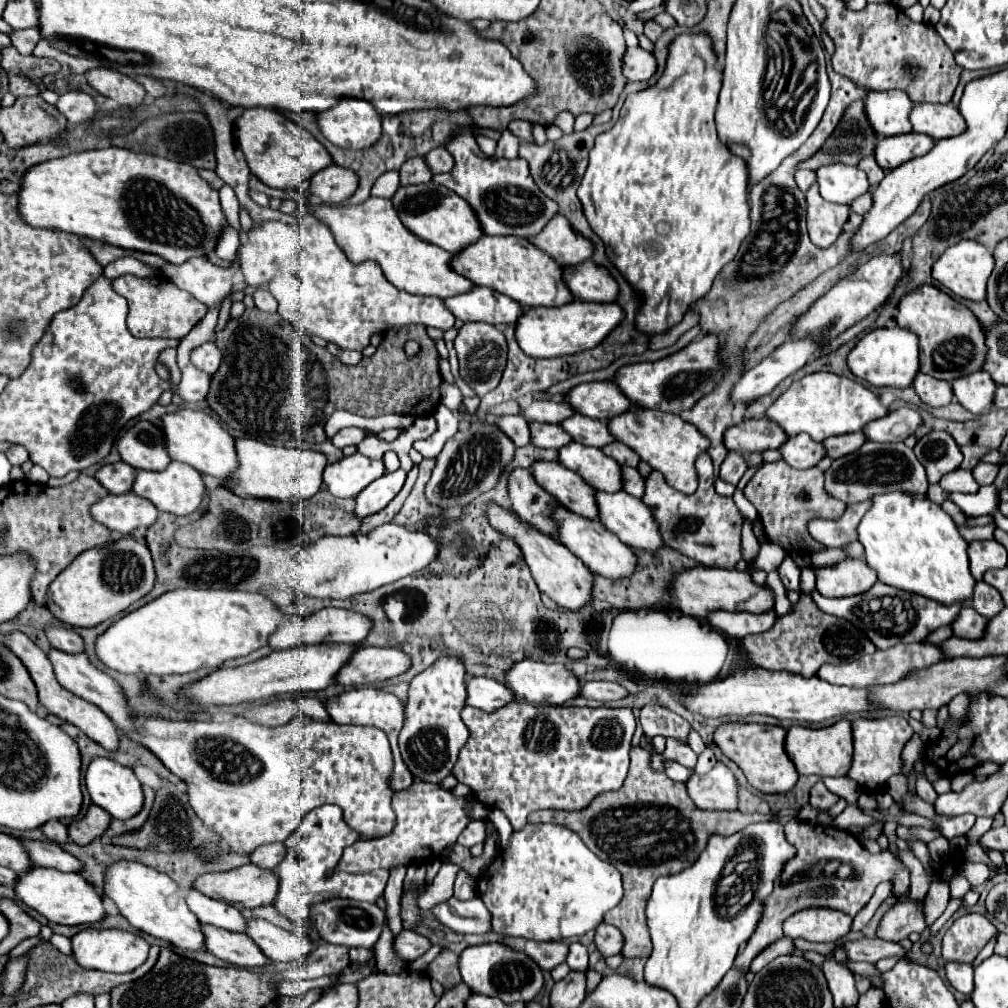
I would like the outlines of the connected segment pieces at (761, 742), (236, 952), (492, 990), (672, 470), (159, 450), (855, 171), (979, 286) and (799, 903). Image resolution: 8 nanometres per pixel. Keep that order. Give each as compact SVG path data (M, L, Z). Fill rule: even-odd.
M724 723L714 733L716 745L728 755L732 761L740 765L750 785L764 793L786 793L798 781L798 771L790 761L784 741L786 729L778 725L756 725L756 723Z
M200 923L200 929L204 931L208 953L216 955L222 961L238 967L260 967L268 963L268 957L246 935L210 927L208 923Z
M484 943L466 947L458 957L458 967L464 983L474 991L488 997L504 999L504 1003L532 1001L544 985L542 969L524 953L514 951L502 943Z
M632 407L614 419L610 419L608 429L612 431L614 439L628 445L632 451L640 455L642 461L646 461L652 469L660 471L668 485L682 493L694 493L698 487L698 477L694 469L696 457L706 451L708 439L690 423L682 421L674 413L664 413L660 409L644 409L644 407Z
M138 421L130 427L118 441L118 453L134 469L164 471L172 461L164 443L164 431L150 421Z
M830 163L828 167L816 169L816 181L820 185L820 195L832 203L850 205L856 197L870 189L866 173L854 165L844 163Z
M960 241L948 247L942 253L942 257L934 263L932 277L940 281L944 287L948 287L958 297L964 297L970 301L982 301L986 299L986 283L988 283L992 269L994 269L994 257L984 245L976 241Z
M790 819L784 827L786 837L792 845L796 845L798 853L788 861L788 865L784 867L780 879L774 883L774 891L772 895L766 899L766 911L754 931L754 935L750 937L746 949L736 957L736 967L748 969L750 961L770 943L774 943L776 939L782 937L782 923L786 917L790 917L792 913L806 909L806 907L830 907L830 909L838 909L848 913L850 917L854 917L874 895L874 889L878 883L882 881L890 881L894 879L894 893L896 895L904 895L910 887L908 881L908 869L896 861L892 857L892 853L882 851L882 853L870 853L852 833L838 829L834 825L816 825L816 823L808 823L808 821L800 821L800 819ZM828 861L840 861L840 863L848 863L852 867L852 875L846 879L840 879L836 875L826 877L824 875L824 863Z

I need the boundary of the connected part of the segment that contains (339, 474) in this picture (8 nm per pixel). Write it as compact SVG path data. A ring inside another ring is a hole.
M354 453L328 465L324 471L324 483L334 497L356 499L362 489L384 473L386 467L382 461L372 461L362 453Z

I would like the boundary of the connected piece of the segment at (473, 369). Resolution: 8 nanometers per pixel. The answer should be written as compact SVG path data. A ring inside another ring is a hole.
M474 321L464 323L454 339L454 349L460 361L460 377L476 391L478 397L484 397L500 383L502 371L506 367L506 353L508 353L502 329L490 323L474 323Z

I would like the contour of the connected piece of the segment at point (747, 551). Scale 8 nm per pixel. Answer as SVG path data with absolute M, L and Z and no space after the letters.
M744 519L744 527L742 527L742 557L746 563L750 563L760 551L760 541L756 539L754 531L750 529L748 521Z

